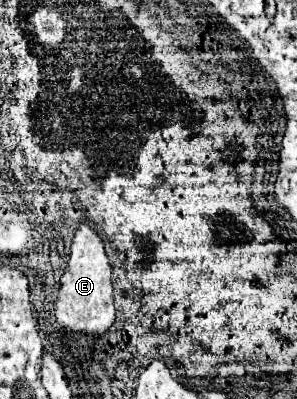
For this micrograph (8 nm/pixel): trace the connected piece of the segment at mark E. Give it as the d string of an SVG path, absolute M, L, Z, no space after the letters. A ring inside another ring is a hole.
M89 225L77 227L73 243L71 243L71 255L61 275L61 289L59 281L59 293L39 293L43 296L45 294L55 298L55 317L61 327L71 329L71 331L81 331L93 337L101 337L111 329L111 325L115 323L111 265L105 255L103 241L99 239L95 229L91 229Z

